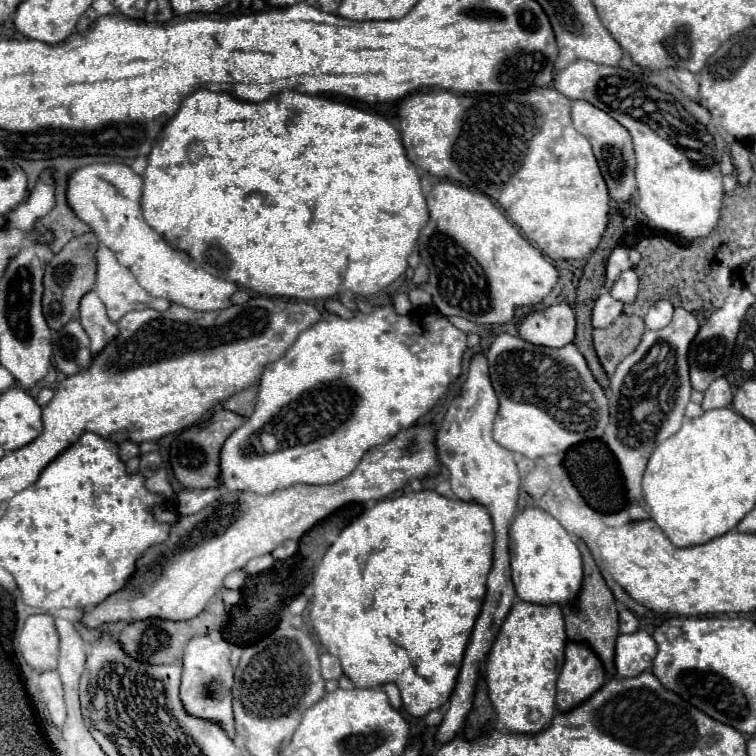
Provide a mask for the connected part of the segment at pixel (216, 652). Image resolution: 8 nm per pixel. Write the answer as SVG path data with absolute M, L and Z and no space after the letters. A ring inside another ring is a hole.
M208 635L194 637L186 645L182 659L182 685L180 697L190 715L200 715L202 719L216 719L234 737L234 719L232 719L232 679L234 669L230 665L230 645L226 641L214 641Z

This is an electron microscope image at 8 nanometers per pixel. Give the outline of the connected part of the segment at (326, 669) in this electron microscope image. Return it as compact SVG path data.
M322 653L320 655L320 663L322 663L322 677L328 681L328 679L340 679L342 677L342 667L340 667L340 661L330 655L330 653Z

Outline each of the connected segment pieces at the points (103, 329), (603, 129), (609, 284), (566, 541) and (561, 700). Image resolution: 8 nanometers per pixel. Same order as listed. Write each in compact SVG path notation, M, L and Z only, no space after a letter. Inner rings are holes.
M92 291L80 301L80 323L92 341L94 357L118 335L118 325L108 319L104 303Z
M588 101L572 103L572 121L574 121L574 127L592 143L594 155L598 159L598 165L602 169L604 181L610 191L610 199L618 205L628 203L632 195L636 193L636 179L634 179L636 159L634 159L634 147L632 147L630 133L614 117L610 117L606 111L594 107Z
M616 247L610 257L608 257L608 263L606 263L606 289L610 291L616 283L616 279L620 277L622 271L630 269L632 263L630 263L630 257L628 257L628 249L624 247Z
M528 507L510 525L510 559L516 593L526 603L572 605L582 587L582 557L570 533L546 511Z
M568 643L566 661L558 677L556 707L560 713L576 709L606 683L606 671L592 649L582 643Z

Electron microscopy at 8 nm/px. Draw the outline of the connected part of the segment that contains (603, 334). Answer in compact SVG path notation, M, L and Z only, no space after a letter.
M620 315L612 327L594 329L594 347L608 375L612 375L616 365L638 347L642 333L644 321L636 315Z

